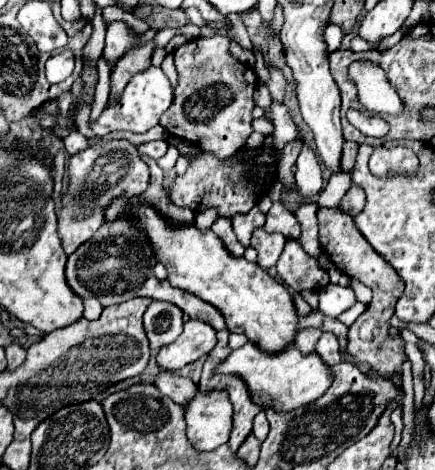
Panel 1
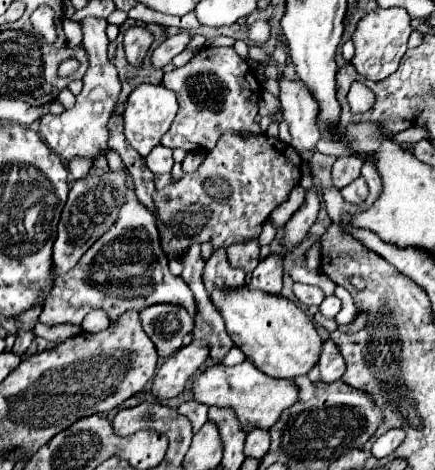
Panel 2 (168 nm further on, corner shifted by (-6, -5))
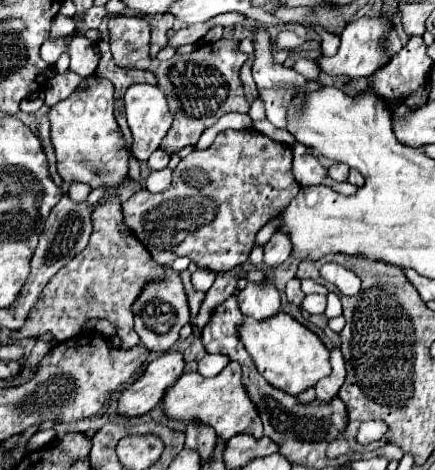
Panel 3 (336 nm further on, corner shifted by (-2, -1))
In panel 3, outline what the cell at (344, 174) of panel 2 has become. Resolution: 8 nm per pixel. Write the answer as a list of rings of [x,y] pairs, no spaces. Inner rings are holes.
[[[332,164],[330,168],[328,168],[328,174],[330,174],[330,178],[334,178],[336,182],[346,182],[346,178],[348,178],[348,166],[346,164]]]

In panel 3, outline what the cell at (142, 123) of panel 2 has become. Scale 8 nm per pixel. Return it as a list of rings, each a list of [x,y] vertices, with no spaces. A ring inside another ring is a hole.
[[[134,84],[126,90],[124,102],[128,126],[134,138],[132,152],[138,160],[148,160],[172,124],[166,96],[158,86]]]

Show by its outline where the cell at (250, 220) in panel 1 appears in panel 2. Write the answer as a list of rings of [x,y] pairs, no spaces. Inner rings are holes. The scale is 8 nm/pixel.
[[[256,240],[256,242],[248,242],[246,246],[232,246],[226,252],[228,252],[228,260],[230,260],[232,266],[242,268],[246,274],[250,274],[258,264],[260,246],[258,246],[258,240]]]

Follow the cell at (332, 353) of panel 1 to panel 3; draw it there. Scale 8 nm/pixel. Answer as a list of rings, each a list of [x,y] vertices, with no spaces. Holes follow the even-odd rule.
[[[332,348],[330,350],[330,364],[332,364],[332,374],[322,378],[322,382],[316,384],[316,396],[322,400],[330,400],[338,394],[342,382],[344,382],[344,376],[346,376],[346,368],[344,368],[344,356],[340,352],[340,348]]]

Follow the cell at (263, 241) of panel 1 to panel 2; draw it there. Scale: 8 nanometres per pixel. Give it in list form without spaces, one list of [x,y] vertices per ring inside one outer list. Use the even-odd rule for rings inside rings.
[[[268,256],[262,260],[250,278],[250,290],[262,290],[266,294],[278,296],[282,290],[282,264],[280,256]]]

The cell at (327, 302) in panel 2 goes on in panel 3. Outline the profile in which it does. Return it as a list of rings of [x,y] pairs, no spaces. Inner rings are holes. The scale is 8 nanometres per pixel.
[[[308,294],[302,302],[302,308],[308,310],[310,314],[322,314],[326,310],[326,296],[320,294]]]

